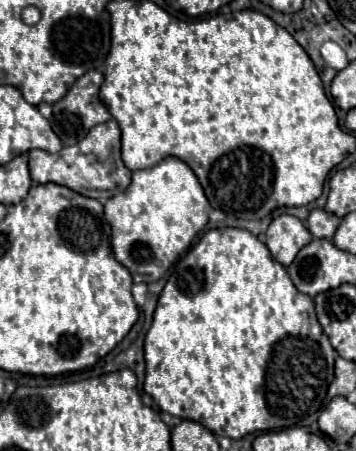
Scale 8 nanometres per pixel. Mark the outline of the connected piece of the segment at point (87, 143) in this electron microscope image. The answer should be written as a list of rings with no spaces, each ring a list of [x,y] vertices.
[[[108,120],[100,126],[94,126],[84,140],[74,146],[64,146],[58,154],[48,154],[44,150],[30,150],[28,152],[28,166],[30,176],[36,184],[60,184],[66,186],[82,196],[96,198],[106,202],[108,196],[124,192],[130,184],[132,172],[124,166],[120,158],[120,128],[116,120]]]

